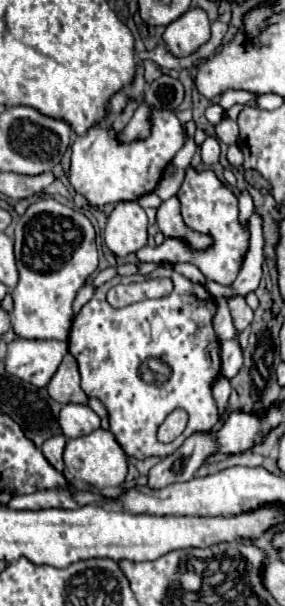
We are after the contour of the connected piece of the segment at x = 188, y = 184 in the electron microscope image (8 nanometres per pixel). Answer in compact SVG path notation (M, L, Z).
M186 167L184 181L182 181L176 197L182 203L184 225L196 233L208 235L212 239L212 245L206 247L204 251L196 251L194 247L188 247L188 243L184 243L184 239L166 237L162 245L142 247L136 253L138 259L144 263L160 263L164 259L172 261L172 263L192 263L206 275L206 279L222 283L222 285L232 285L238 275L238 269L242 265L242 259L248 251L248 239L250 239L248 227L240 223L236 195L214 175L212 169L196 171L194 167Z

